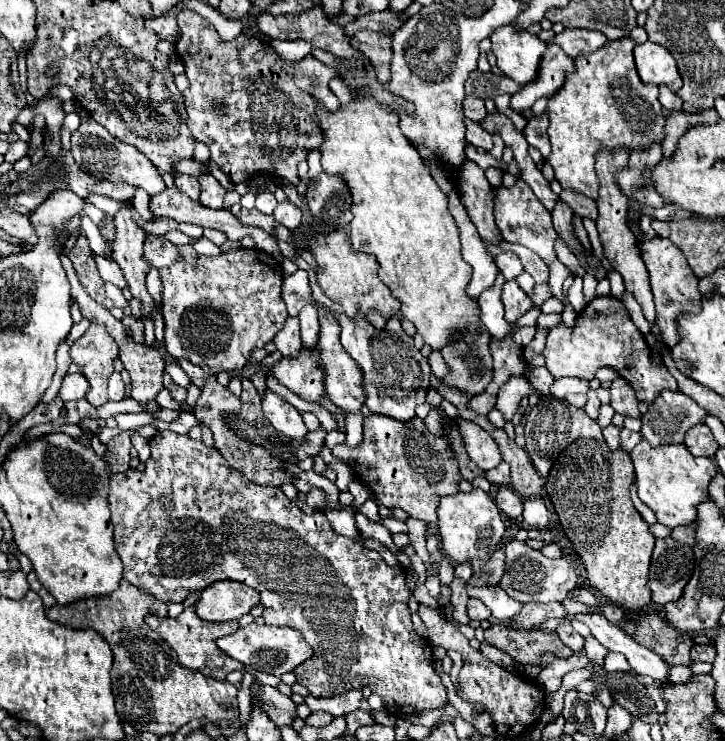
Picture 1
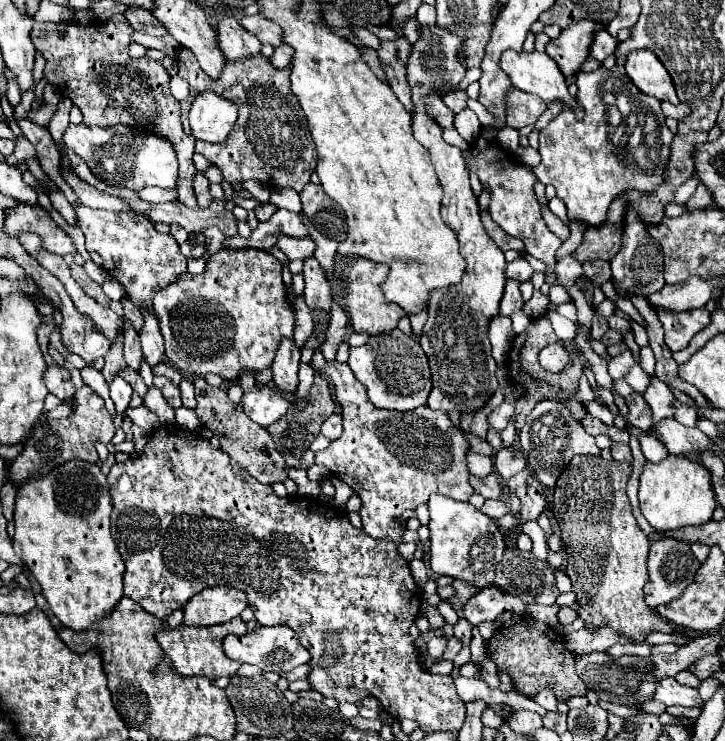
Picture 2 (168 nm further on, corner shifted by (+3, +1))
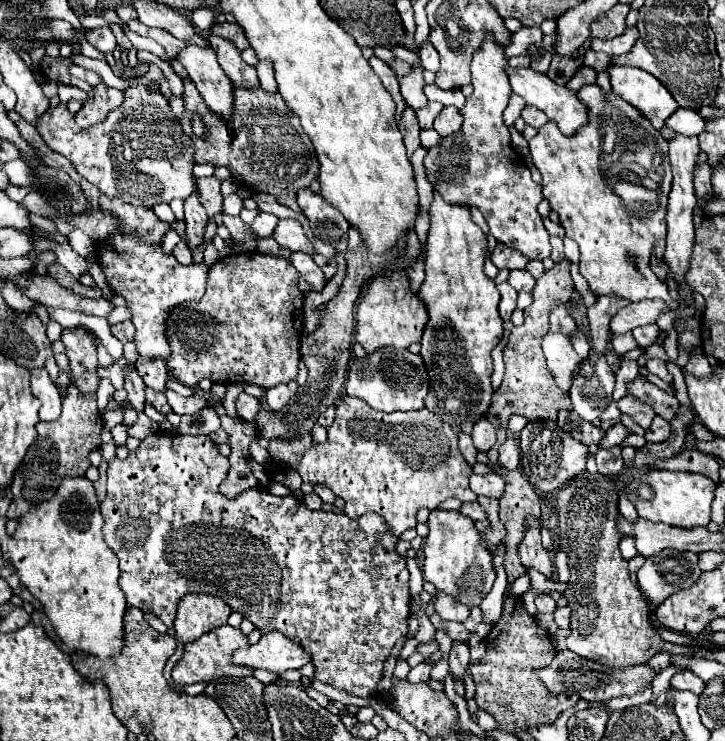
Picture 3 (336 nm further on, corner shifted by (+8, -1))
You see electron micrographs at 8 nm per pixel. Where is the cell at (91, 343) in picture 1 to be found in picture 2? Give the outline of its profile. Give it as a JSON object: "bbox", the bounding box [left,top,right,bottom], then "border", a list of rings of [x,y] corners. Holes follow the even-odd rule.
{"bbox":[11,363,115,485],"border":[[[63,363],[63,367],[71,373],[71,379],[75,383],[75,401],[77,401],[77,409],[71,417],[61,419],[61,421],[51,421],[51,419],[43,419],[41,425],[35,429],[33,437],[25,443],[23,453],[13,461],[11,465],[11,479],[19,485],[25,483],[29,475],[45,475],[51,469],[55,469],[57,465],[61,465],[63,461],[69,459],[83,459],[83,461],[91,461],[97,463],[97,451],[95,451],[95,443],[103,441],[109,443],[115,435],[115,427],[113,427],[113,417],[109,415],[109,411],[105,409],[103,399],[81,381],[79,369],[71,363]]]}

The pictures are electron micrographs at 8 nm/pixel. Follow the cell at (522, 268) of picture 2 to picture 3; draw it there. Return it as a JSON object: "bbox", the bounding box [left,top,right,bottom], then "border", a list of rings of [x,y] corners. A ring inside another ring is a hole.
{"bbox":[508,269,536,293],"border":[[[514,269],[514,271],[510,271],[510,279],[508,279],[508,283],[510,283],[516,291],[532,293],[536,279],[534,279],[526,269]]]}

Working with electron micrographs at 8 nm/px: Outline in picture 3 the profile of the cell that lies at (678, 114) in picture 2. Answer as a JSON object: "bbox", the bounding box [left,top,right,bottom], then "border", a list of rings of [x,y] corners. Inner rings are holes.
{"bbox":[666,107,706,137],"border":[[[682,107],[666,121],[666,125],[672,131],[686,135],[686,137],[700,135],[706,129],[706,121],[694,109],[682,109]]]}

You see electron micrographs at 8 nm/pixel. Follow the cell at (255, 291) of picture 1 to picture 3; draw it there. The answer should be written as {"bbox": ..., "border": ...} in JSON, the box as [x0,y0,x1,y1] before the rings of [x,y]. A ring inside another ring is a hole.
{"bbox":[166,253,304,389],"border":[[[234,253],[228,257],[222,257],[218,263],[212,265],[212,269],[208,271],[208,285],[206,285],[206,293],[202,297],[200,303],[184,303],[180,307],[176,307],[170,317],[168,317],[168,341],[172,347],[172,357],[166,361],[170,375],[174,379],[178,379],[180,383],[194,387],[198,385],[200,379],[212,379],[214,383],[250,383],[250,385],[258,385],[264,389],[270,389],[278,383],[288,383],[294,381],[298,375],[298,363],[300,363],[300,335],[302,335],[302,319],[304,319],[304,295],[300,293],[300,289],[296,287],[298,283],[298,271],[290,265],[288,269],[288,259],[282,255],[262,255],[262,253]]]}

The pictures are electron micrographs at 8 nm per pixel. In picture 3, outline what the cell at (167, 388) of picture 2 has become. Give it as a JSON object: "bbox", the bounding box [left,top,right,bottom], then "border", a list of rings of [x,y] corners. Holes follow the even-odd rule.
{"bbox":[146,387,172,415],"border":[[[146,387],[146,401],[148,401],[156,411],[160,411],[160,413],[164,413],[164,415],[168,415],[168,413],[172,411],[170,405],[166,403],[166,397],[164,397],[162,391],[152,391],[152,389]]]}

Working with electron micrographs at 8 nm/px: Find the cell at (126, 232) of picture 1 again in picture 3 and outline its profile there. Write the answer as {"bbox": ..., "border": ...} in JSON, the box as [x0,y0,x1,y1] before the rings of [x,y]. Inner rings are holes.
{"bbox":[136,357,168,391],"border":[[[138,357],[136,369],[150,389],[154,389],[154,391],[166,389],[168,369],[166,369],[166,363],[162,359],[142,359],[142,357]]]}

